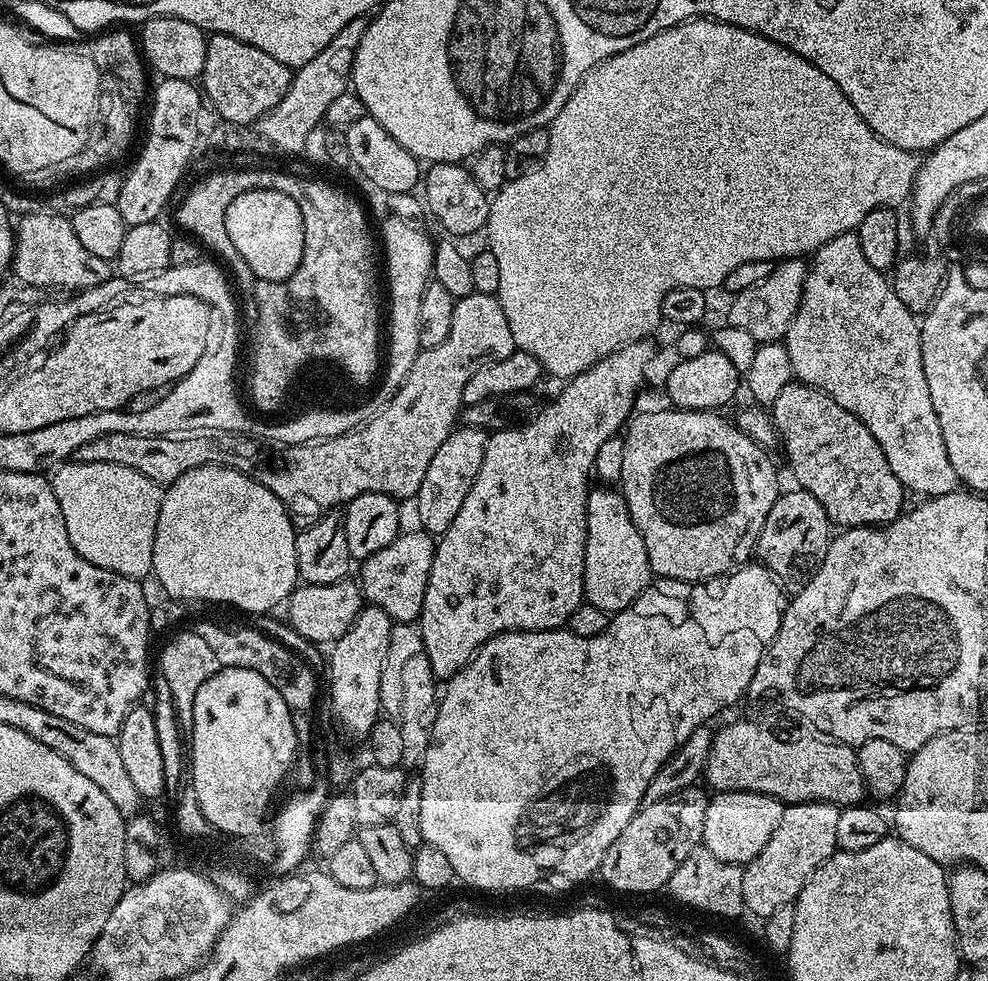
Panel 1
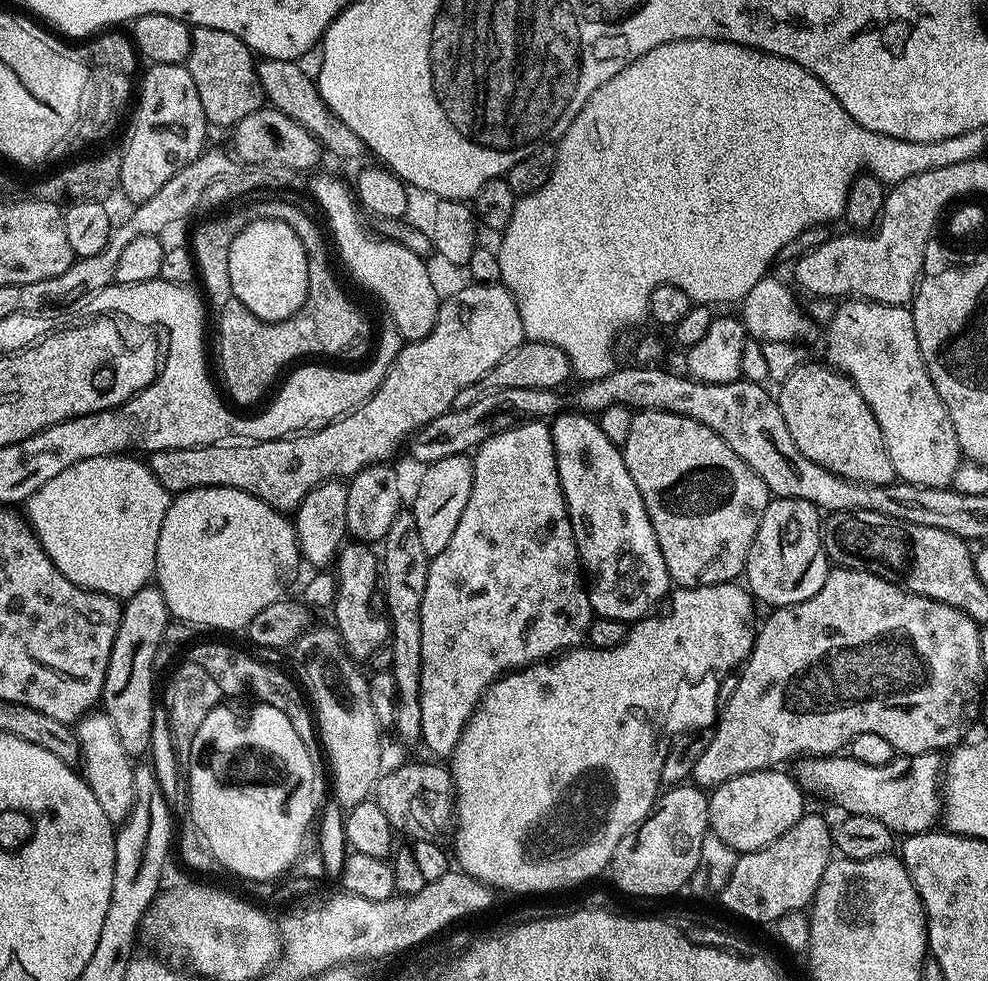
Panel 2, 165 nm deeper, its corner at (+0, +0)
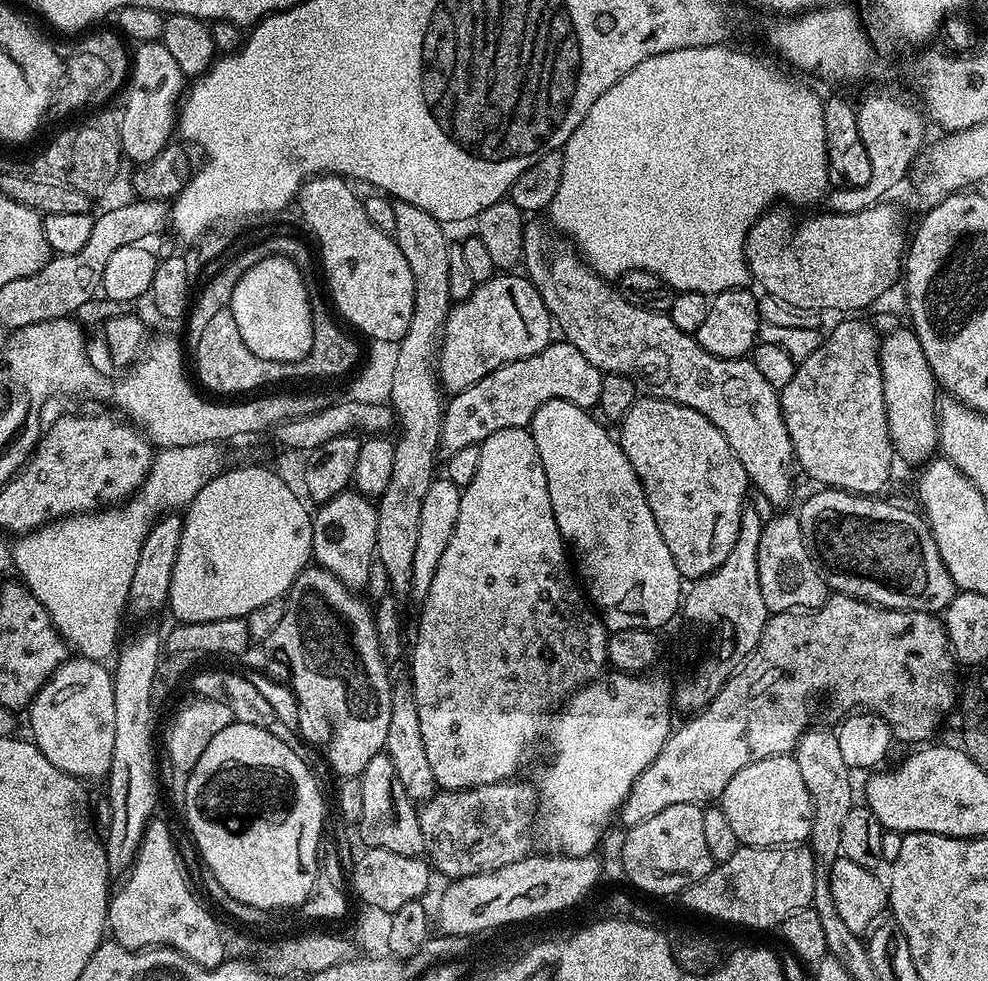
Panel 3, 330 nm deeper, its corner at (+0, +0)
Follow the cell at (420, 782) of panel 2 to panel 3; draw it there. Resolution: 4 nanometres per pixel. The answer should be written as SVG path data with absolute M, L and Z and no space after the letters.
M501 782L498 784L487 784L486 786L478 786L477 788L463 788L457 792L449 792L447 790L437 791L436 795L431 796L426 801L419 805L418 815L420 817L420 825L422 826L422 838L424 839L424 850L427 859L430 861L431 867L437 873L440 872L447 878L452 880L461 880L467 876L477 876L478 874L486 874L498 870L502 866L506 866L515 860L521 860L523 856L529 851L528 848L528 832L530 836L530 829L534 824L534 817L536 814L536 789L531 783L528 784L512 784L516 782Z

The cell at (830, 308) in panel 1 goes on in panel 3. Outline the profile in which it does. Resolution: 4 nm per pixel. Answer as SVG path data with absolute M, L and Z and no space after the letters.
M908 326L889 331L881 339L879 354L888 432L892 436L895 455L904 460L927 461L937 451L940 440L936 396L938 385L926 362L926 354L922 354L916 333Z

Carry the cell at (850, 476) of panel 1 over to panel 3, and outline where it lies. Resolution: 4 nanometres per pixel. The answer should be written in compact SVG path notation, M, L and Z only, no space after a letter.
M844 320L832 328L832 333L825 335L821 344L805 361L797 363L794 378L785 388L779 389L780 405L786 422L786 430L792 441L792 454L795 463L812 480L817 480L817 485L825 488L838 488L842 492L855 492L857 494L878 494L881 488L888 484L888 475L892 472L892 460L894 461L894 449L892 436L888 432L888 419L886 418L886 406L884 405L884 387L882 386L882 370L880 369L880 342L881 337L876 336L877 329L867 324L864 320Z

